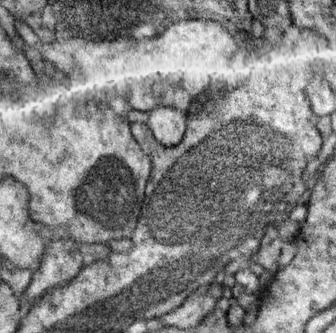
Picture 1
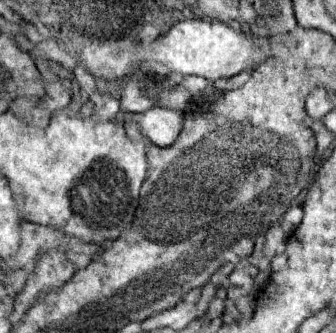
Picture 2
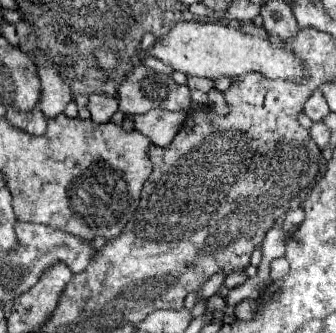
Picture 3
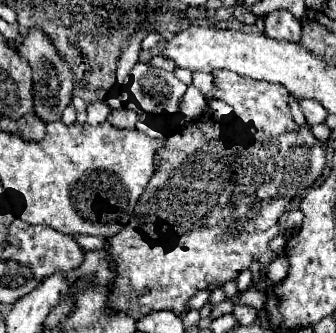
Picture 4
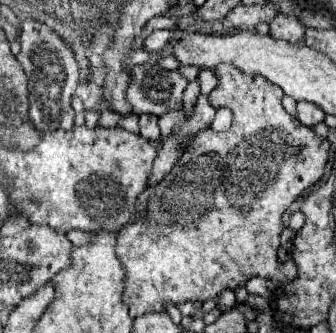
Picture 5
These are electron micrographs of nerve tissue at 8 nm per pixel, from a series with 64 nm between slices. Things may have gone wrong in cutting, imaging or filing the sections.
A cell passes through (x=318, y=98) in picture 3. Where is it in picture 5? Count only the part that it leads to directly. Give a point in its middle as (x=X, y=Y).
(x=308, y=115)

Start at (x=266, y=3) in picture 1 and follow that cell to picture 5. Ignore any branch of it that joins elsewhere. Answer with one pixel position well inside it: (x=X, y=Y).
(x=285, y=27)

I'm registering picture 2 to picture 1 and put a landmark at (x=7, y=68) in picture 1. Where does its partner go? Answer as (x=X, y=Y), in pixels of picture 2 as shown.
(x=12, y=67)

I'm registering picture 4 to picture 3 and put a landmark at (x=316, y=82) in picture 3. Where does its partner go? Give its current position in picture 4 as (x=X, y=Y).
(x=316, y=82)

